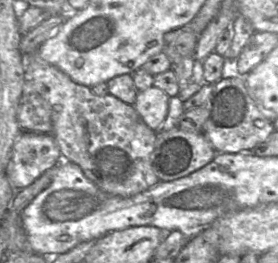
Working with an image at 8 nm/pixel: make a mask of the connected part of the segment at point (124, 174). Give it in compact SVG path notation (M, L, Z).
M37 51L26 55L25 80L32 82L51 107L51 135L60 148L62 160L77 164L100 190L131 197L159 182L152 165L157 132L146 125L132 105L111 94L94 94L91 88L74 82L45 62Z

